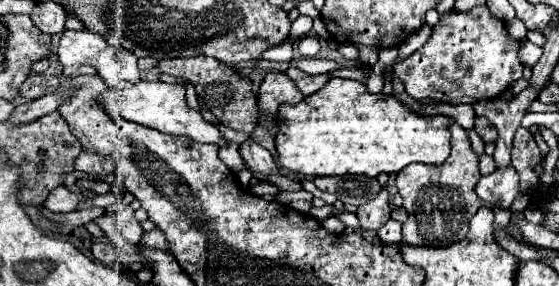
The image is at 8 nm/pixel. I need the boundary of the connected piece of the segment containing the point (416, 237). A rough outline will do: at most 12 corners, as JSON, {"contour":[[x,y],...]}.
{"contour":[[453,123],[443,165],[407,165],[403,243],[447,247],[487,205],[479,157]]}

